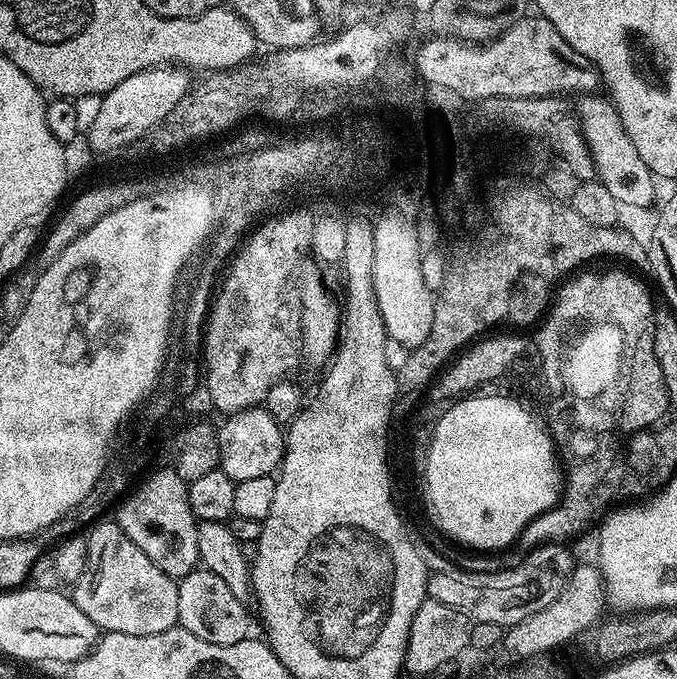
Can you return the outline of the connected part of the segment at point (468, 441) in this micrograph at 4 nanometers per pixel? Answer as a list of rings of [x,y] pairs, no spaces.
[[[472,394],[442,412],[445,420],[437,432],[429,465],[432,500],[443,528],[448,528],[444,536],[468,550],[507,549],[535,516],[553,508],[560,499],[562,468],[549,431],[516,400],[511,395]]]

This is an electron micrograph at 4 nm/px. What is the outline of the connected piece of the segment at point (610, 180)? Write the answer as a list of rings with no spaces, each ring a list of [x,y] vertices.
[[[588,94],[581,100],[584,101],[578,104],[580,129],[592,152],[600,183],[606,186],[606,190],[610,190],[617,205],[629,204],[632,208],[650,207],[656,200],[657,177],[653,176],[646,162],[642,162],[638,150],[634,150],[634,142],[630,142],[630,134],[626,134],[622,118],[612,105],[611,99],[600,94]]]

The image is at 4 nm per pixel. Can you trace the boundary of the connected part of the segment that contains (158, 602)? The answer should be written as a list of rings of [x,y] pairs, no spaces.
[[[104,518],[91,525],[87,538],[86,570],[82,570],[82,578],[71,585],[70,595],[78,610],[82,610],[101,633],[162,634],[179,625],[177,581],[154,566],[154,562],[126,538],[115,519]]]

